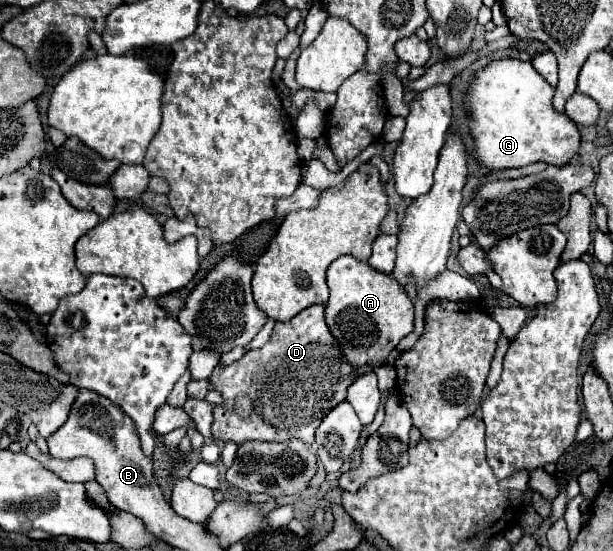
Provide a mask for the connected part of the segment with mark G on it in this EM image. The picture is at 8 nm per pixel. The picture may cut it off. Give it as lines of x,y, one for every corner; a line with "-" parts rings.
502,57
478,69
464,99
478,163
486,169
524,167
536,161
566,165
578,153
580,135
564,113
554,111
552,95
554,87
540,77
530,61

